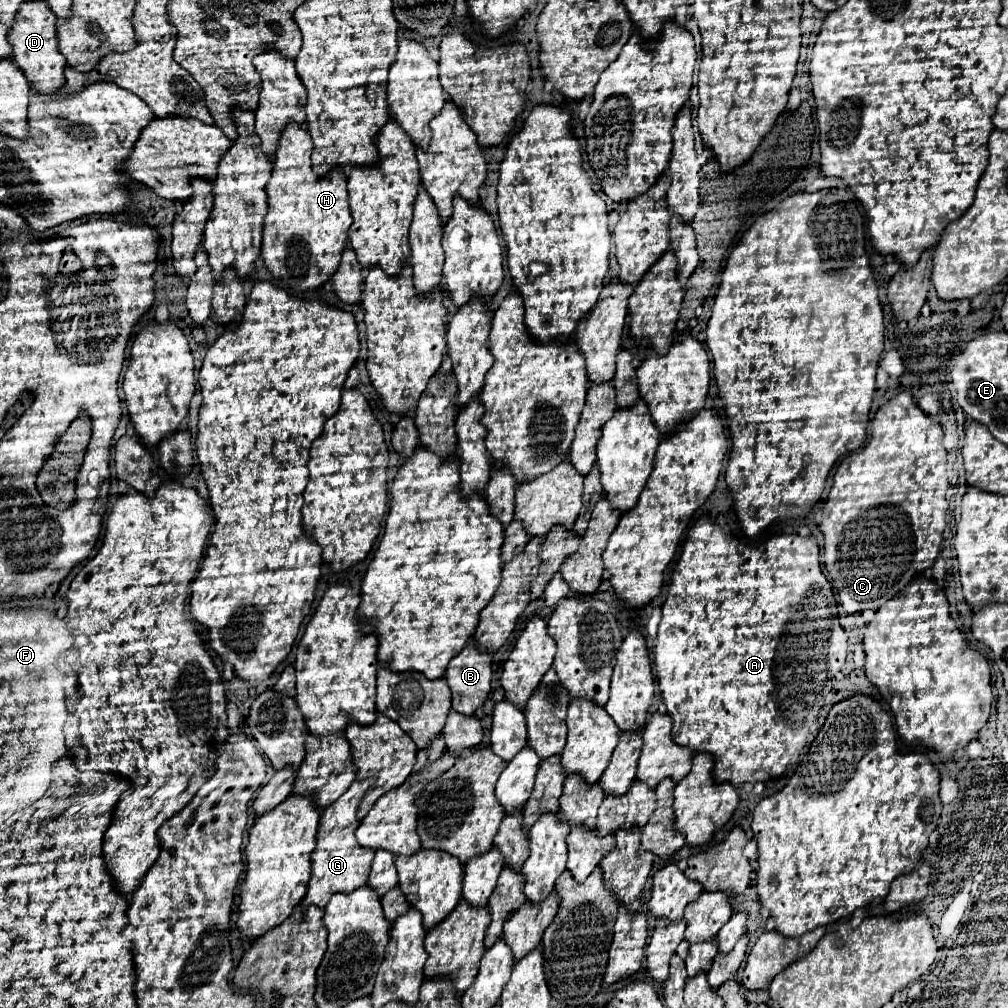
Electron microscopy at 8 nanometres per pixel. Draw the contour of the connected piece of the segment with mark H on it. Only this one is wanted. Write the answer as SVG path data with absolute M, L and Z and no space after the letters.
M291 120L281 132L279 146L273 158L273 174L265 192L269 196L269 210L263 226L261 256L269 272L275 278L283 280L285 288L291 294L303 296L303 292L321 286L337 270L341 262L341 252L347 242L347 230L353 222L349 212L349 202L347 202L347 176L339 166L331 168L331 172L327 172L321 178L315 176L311 170L311 136L303 124L297 124Z

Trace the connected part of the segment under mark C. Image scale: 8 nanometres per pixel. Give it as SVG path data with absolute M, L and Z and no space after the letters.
M901 390L899 394L895 394L887 404L883 404L875 418L871 420L871 438L869 438L869 444L859 452L853 452L849 456L845 456L841 460L841 464L837 466L835 470L835 476L833 476L833 486L831 486L831 492L829 492L829 498L823 502L823 520L821 520L821 532L823 532L823 538L825 538L825 546L823 546L823 564L829 572L829 580L837 592L837 602L843 606L843 612L845 614L853 614L853 612L863 612L867 608L871 610L877 610L877 606L899 594L899 590L903 590L907 586L907 582L911 578L915 578L915 574L923 574L927 568L933 566L939 550L941 550L941 540L943 540L943 530L945 530L945 514L947 514L947 488L949 488L949 482L947 482L947 450L941 446L941 438L943 438L943 430L937 422L933 422L933 418L929 414L925 414L913 400L911 392L909 390Z

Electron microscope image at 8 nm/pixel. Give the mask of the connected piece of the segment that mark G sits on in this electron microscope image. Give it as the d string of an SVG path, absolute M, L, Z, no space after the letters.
M375 776L365 778L365 780L355 780L347 788L345 794L341 794L333 804L323 808L321 824L319 824L319 832L317 832L317 848L313 850L313 856L311 856L311 868L313 868L311 870L311 880L309 880L309 886L307 886L307 894L303 898L305 908L311 906L311 904L315 904L319 908L325 908L331 894L351 892L351 890L367 884L375 850L359 846L359 842L355 840L355 830L359 826L357 810L359 810L361 798L373 782L375 782Z

